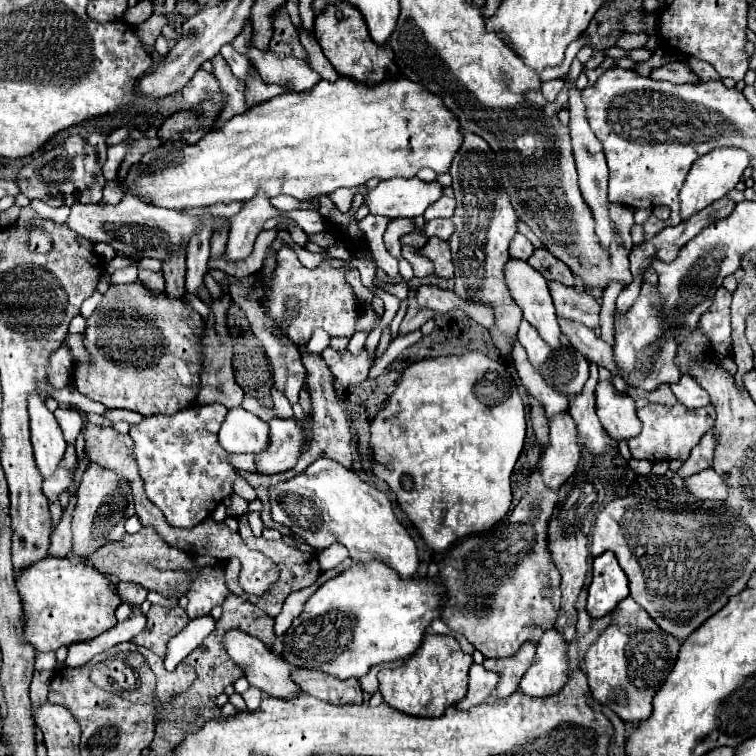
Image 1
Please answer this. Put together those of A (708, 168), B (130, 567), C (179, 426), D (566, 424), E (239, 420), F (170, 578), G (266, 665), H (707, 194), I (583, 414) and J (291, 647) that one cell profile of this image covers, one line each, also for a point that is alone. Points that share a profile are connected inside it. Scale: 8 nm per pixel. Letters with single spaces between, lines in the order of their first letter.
A H
B F
C
D
E
G
I
J

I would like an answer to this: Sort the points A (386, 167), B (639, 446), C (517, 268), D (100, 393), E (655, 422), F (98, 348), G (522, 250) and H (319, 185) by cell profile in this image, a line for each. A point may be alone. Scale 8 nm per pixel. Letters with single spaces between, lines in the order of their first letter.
A H
B E
C
D F
G

